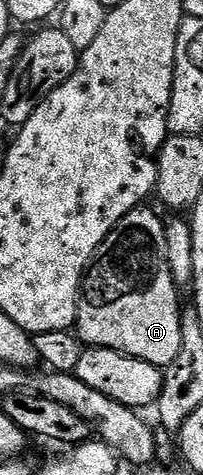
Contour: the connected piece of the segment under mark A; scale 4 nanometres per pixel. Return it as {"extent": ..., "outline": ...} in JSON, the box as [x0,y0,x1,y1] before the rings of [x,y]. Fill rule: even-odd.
{"extent":[75,206,183,370],"outline":[[[149,206],[131,210],[113,227],[111,234],[107,234],[107,238],[99,246],[96,259],[89,265],[85,278],[81,281],[75,332],[82,345],[126,352],[127,355],[143,362],[151,362],[162,370],[175,362],[181,349],[183,307],[181,308],[181,300],[177,297],[180,296],[179,290],[167,266],[166,250],[165,220],[157,217]]]}

